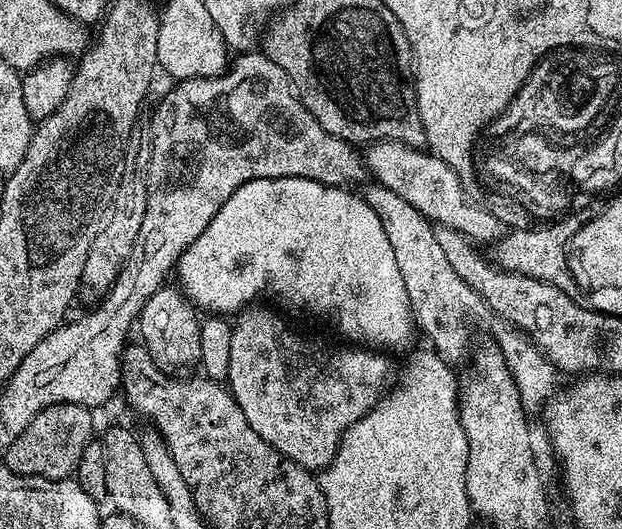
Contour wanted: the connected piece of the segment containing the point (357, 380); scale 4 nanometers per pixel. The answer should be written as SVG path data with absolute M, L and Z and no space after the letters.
M248 308L235 319L230 340L230 372L227 387L242 408L250 428L278 452L313 472L319 472L334 460L342 436L362 416L369 414L386 393L388 362L383 353L371 348L348 348L324 355L320 346L303 342L276 314Z

